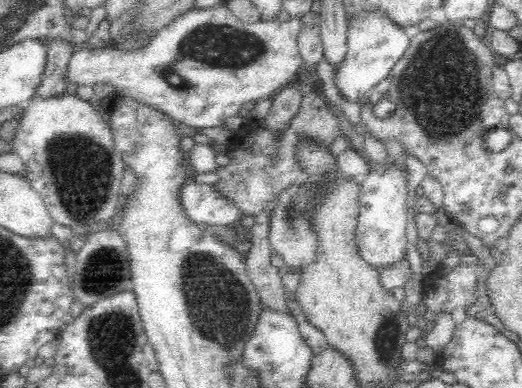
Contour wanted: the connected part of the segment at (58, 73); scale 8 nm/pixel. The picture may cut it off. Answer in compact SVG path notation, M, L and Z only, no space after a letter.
M53 38L47 41L47 61L42 73L41 83L37 86L34 95L47 97L63 93L69 85L68 65L73 57L73 43L67 38Z

